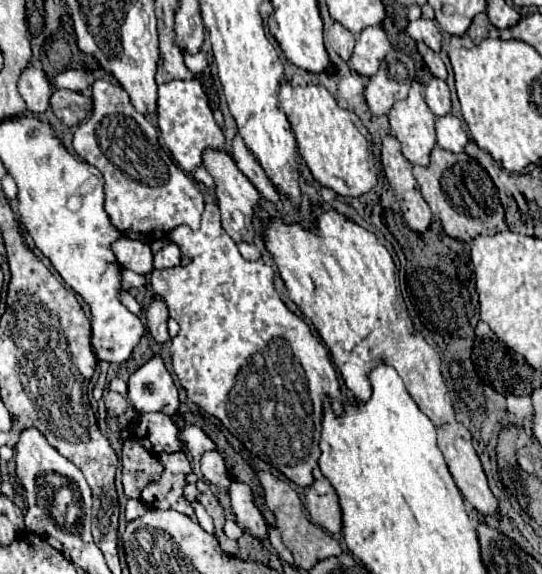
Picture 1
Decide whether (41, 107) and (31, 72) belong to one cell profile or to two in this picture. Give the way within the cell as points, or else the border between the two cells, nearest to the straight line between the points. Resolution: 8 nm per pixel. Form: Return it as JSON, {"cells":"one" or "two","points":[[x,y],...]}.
{"cells":"one","points":[[43,104]]}

